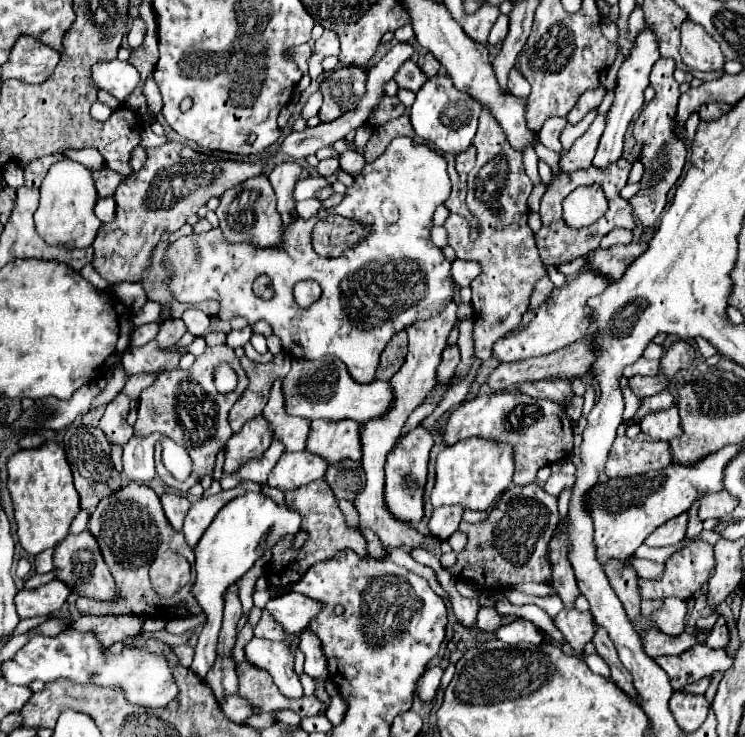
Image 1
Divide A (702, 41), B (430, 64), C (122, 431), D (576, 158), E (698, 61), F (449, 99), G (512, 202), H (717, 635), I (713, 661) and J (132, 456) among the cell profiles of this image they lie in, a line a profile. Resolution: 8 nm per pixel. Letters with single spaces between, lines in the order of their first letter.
A E
B
C
D
F
G
H
I
J

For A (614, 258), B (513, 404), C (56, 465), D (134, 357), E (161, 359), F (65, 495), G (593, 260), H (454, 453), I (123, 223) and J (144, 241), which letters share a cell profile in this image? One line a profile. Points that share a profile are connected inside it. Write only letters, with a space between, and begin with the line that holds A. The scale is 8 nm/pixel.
A G
B
C F
D E
H
I J

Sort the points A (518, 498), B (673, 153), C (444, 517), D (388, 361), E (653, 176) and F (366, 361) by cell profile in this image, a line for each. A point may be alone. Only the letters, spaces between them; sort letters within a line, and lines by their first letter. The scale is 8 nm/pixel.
A
B E
C
D
F

